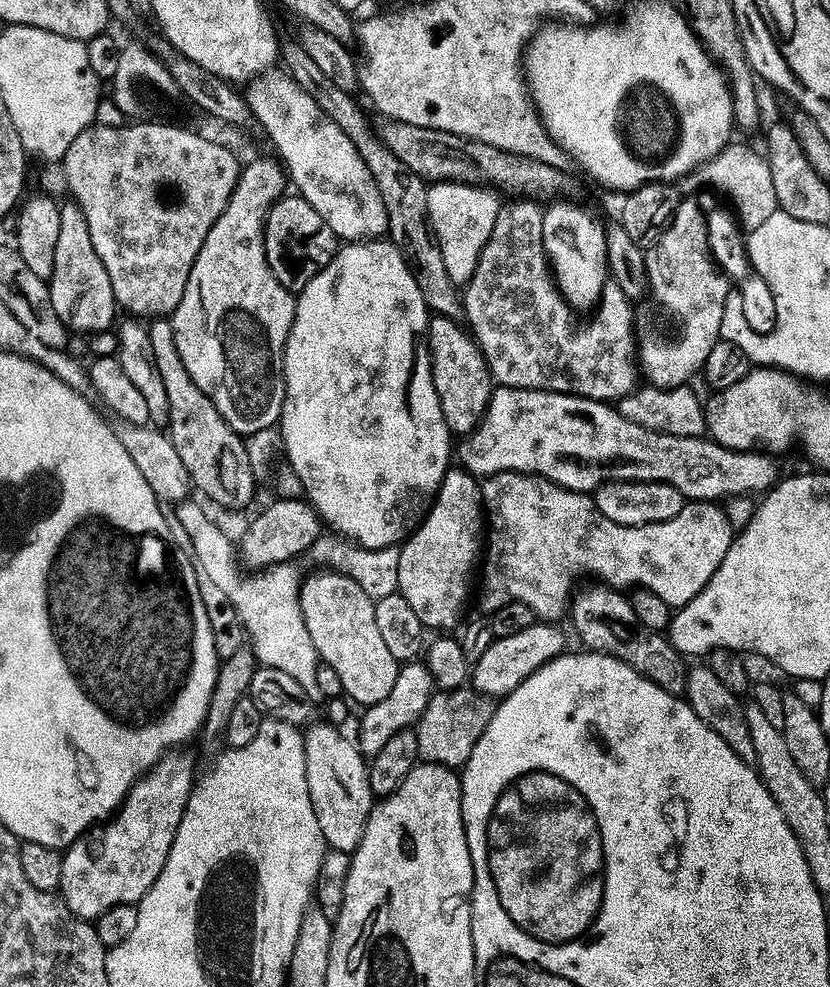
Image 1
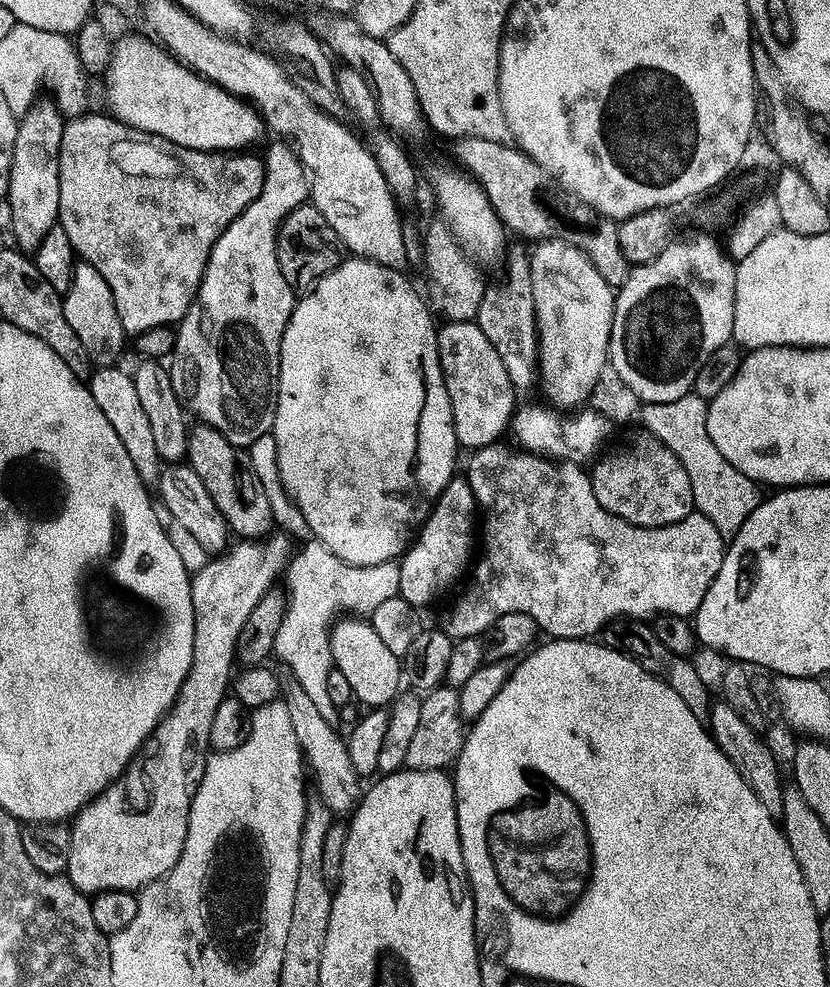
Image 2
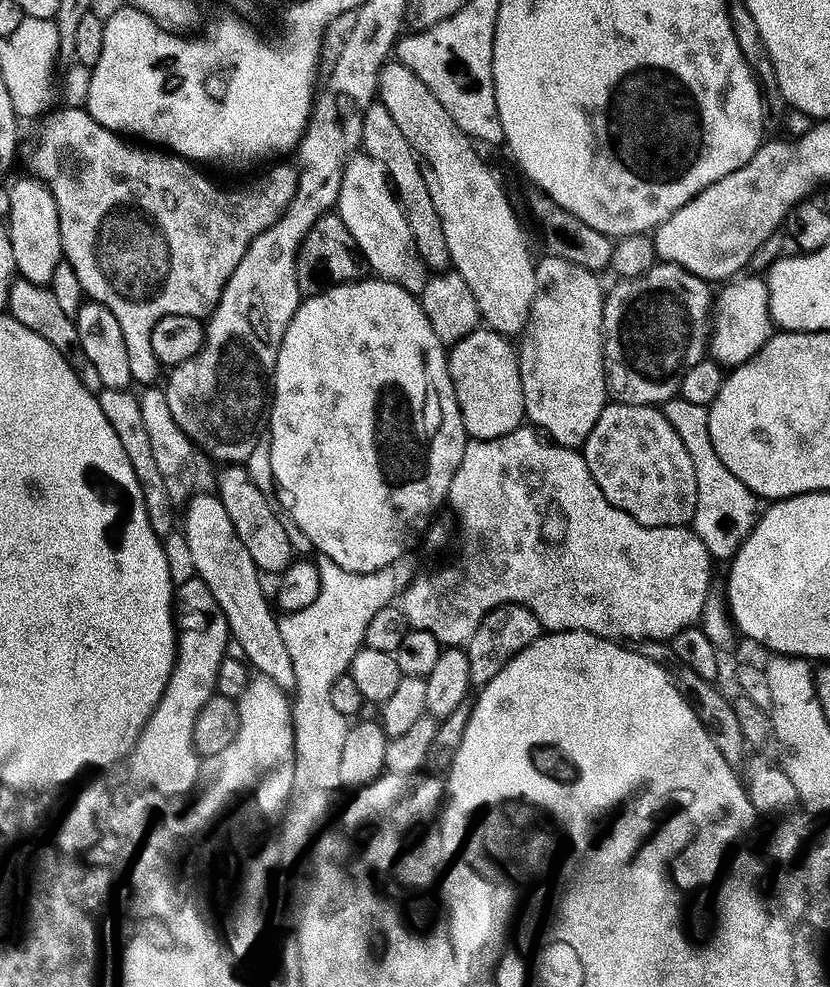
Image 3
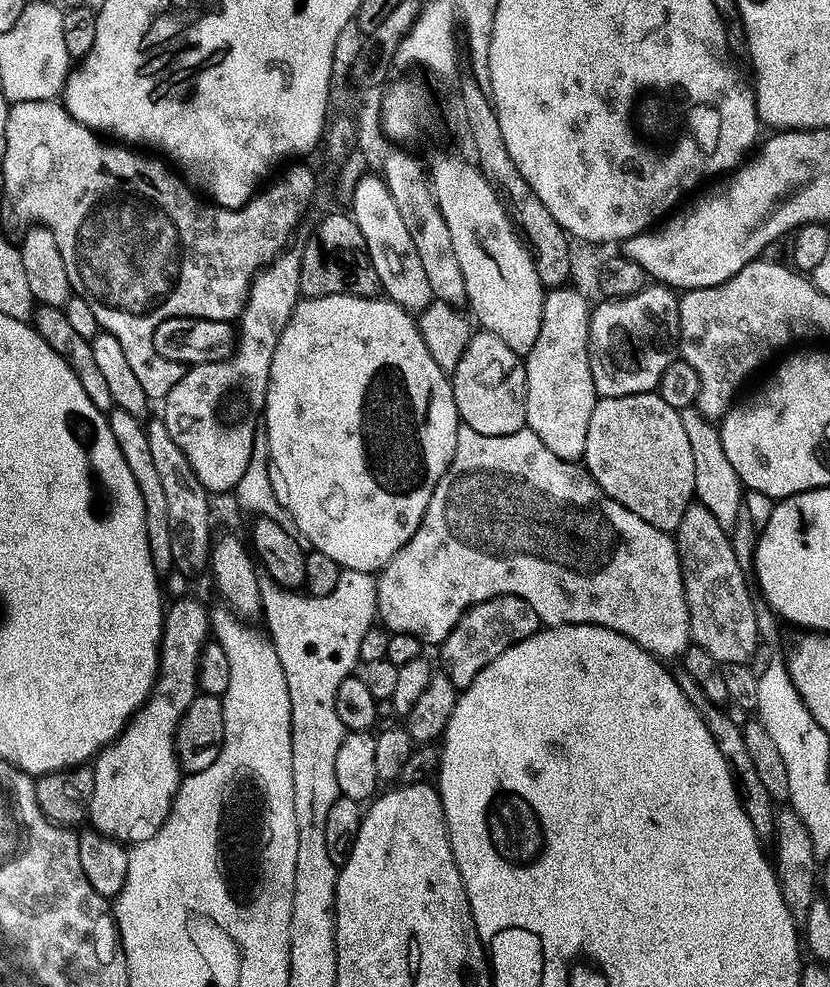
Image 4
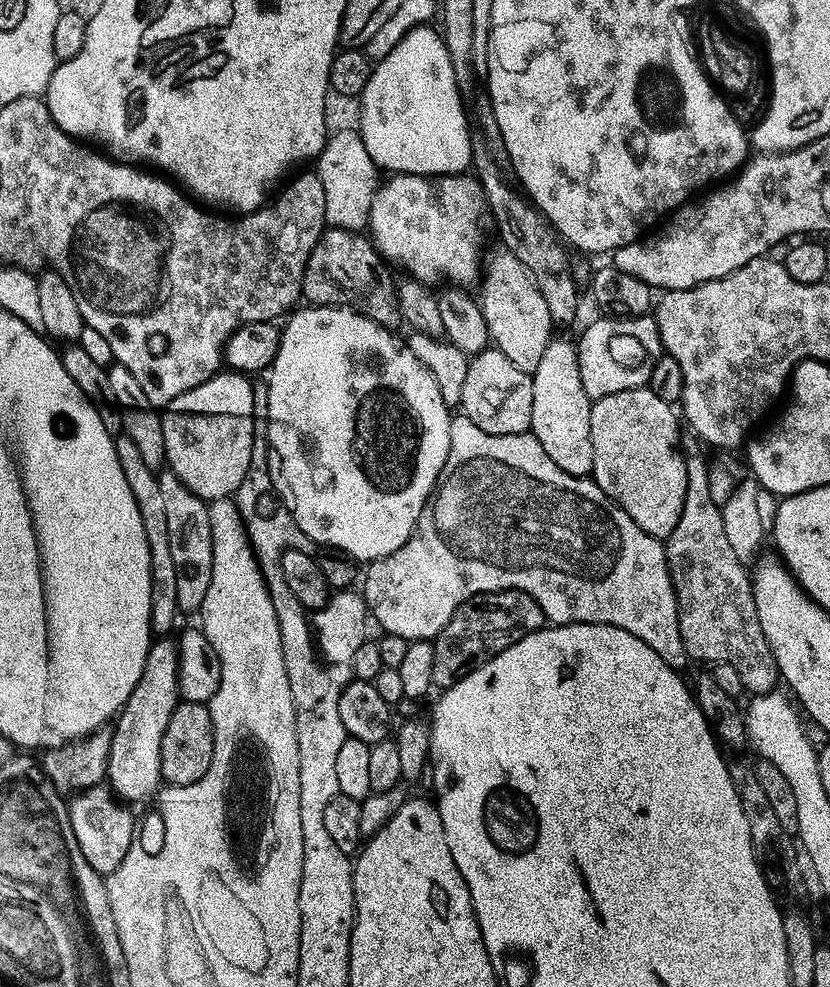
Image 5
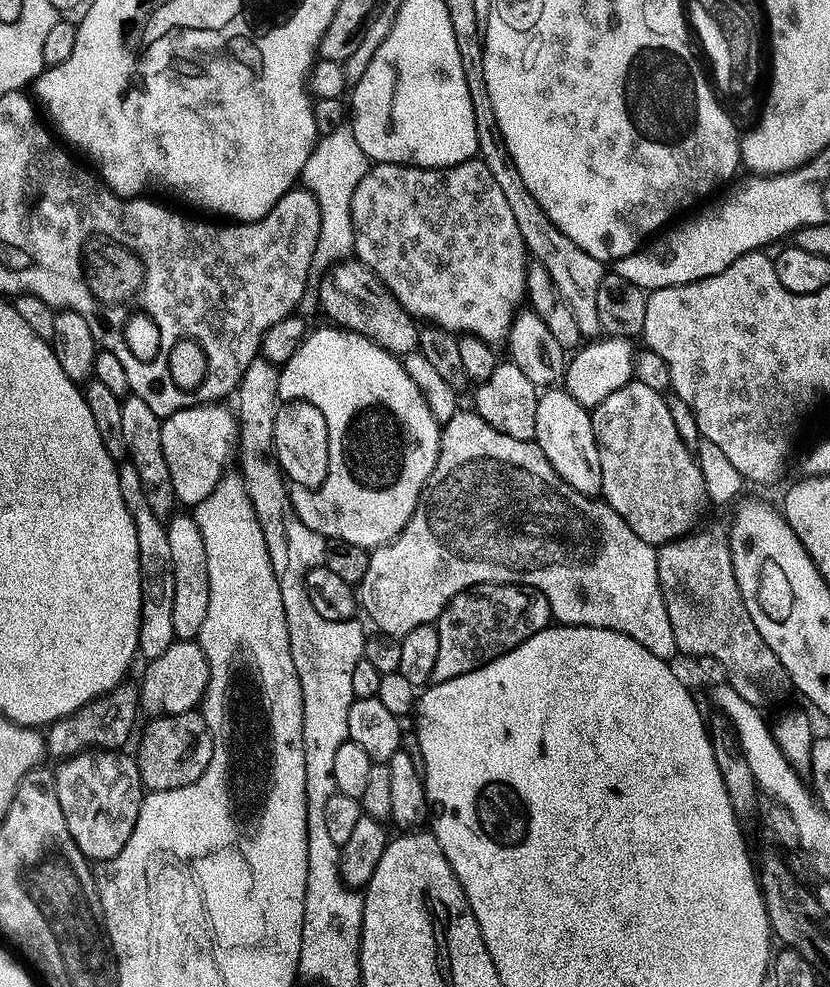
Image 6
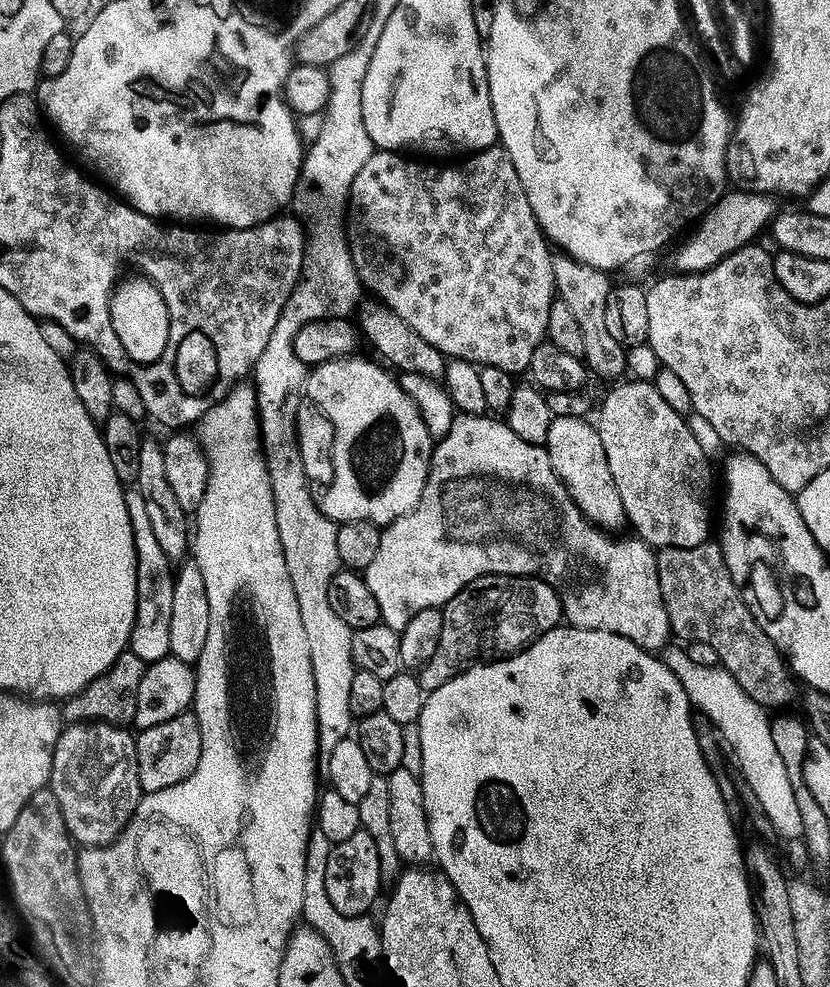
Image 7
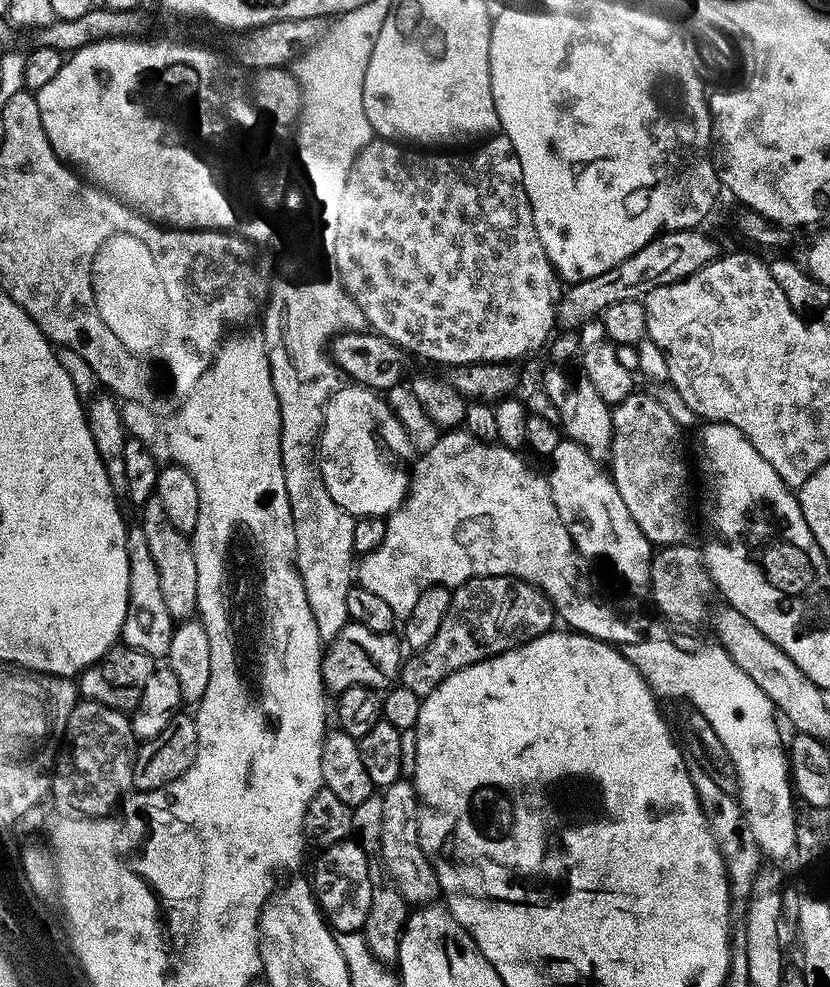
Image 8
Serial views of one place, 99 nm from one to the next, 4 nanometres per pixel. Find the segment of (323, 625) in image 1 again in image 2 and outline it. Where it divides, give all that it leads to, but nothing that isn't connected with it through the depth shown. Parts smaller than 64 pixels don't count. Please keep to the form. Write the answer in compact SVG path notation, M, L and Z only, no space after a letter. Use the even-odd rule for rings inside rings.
M352 618L349 620L352 621L348 625L340 622L334 628L331 648L335 671L346 674L346 682L350 682L350 690L357 701L361 700L362 703L368 704L364 706L372 710L383 709L391 705L401 691L401 657L390 654L389 648L382 643L382 638L378 638L378 634L374 634L371 623L367 619Z

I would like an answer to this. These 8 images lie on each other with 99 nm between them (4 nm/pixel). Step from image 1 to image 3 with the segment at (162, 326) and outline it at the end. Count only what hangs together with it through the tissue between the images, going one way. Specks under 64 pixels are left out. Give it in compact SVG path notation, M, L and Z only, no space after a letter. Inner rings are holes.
M229 464L219 470L221 472L216 476L214 492L219 496L222 506L226 506L226 514L230 514L230 522L234 522L234 530L238 530L242 546L246 546L246 551L250 554L250 558L254 558L261 573L283 572L294 559L292 540L288 537L289 525L283 519L280 521L276 517L271 504L273 501L266 494L262 494L262 490L258 490L244 466Z

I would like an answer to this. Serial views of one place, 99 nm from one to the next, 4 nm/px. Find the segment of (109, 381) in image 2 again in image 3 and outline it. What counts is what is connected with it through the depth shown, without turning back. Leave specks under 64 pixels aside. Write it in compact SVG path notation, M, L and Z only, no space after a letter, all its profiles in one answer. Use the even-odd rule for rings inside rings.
M104 388L98 399L102 406L102 414L106 414L106 422L114 426L114 434L118 434L118 442L122 442L122 450L126 450L126 458L130 458L130 466L134 466L134 474L138 478L138 486L142 490L142 502L146 502L146 514L150 518L150 526L154 534L167 538L172 532L172 523L177 523L178 512L174 507L170 494L166 494L166 485L162 482L162 474L154 459L150 441L146 434L146 425L142 419L140 397L135 391L123 388L114 390Z

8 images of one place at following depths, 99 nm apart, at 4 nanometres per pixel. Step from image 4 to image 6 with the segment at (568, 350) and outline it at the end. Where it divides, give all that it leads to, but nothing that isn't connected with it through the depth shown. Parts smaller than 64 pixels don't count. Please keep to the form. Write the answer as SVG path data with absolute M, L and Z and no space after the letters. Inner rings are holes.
M552 386L539 393L539 400L537 402L537 428L534 443L542 450L542 454L546 454L550 466L554 466L554 470L574 491L580 492L589 498L596 498L601 495L602 462L598 462L598 446L594 438L592 413L589 409L584 408L576 402L563 387Z

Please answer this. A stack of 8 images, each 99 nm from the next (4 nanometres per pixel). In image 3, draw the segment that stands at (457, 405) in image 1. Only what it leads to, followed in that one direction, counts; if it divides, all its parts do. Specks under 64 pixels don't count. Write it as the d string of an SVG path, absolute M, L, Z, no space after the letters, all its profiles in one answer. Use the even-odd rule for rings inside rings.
M481 326L451 345L447 353L448 373L464 429L471 439L502 437L525 423L520 357L517 349L508 344L511 344L509 337Z

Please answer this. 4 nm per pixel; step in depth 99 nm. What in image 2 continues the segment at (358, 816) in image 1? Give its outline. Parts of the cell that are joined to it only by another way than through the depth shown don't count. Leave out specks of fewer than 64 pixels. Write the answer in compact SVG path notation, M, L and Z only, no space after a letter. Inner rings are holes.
M289 679L289 684L282 688L282 702L290 710L290 722L294 726L294 734L302 749L303 759L310 769L310 776L316 779L316 788L320 791L319 803L328 807L329 813L351 813L359 804L362 795L362 778L354 770L350 762L348 746L343 735L339 736L330 725L324 721L325 713L303 690L295 679Z

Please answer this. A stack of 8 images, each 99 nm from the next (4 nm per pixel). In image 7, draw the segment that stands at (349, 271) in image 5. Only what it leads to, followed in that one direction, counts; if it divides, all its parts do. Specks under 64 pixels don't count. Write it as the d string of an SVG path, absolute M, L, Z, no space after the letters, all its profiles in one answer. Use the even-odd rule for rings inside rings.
M375 298L366 300L359 305L360 313L354 316L354 323L366 344L376 348L377 354L382 359L396 364L397 373L400 376L420 380L428 384L437 396L447 397L452 391L453 371L446 368L446 357L434 346L430 346L430 342L426 342L426 338L422 338L422 334L410 330L410 326L406 326L406 322L402 322L402 318L398 318L398 314L394 314L394 310L390 310Z

